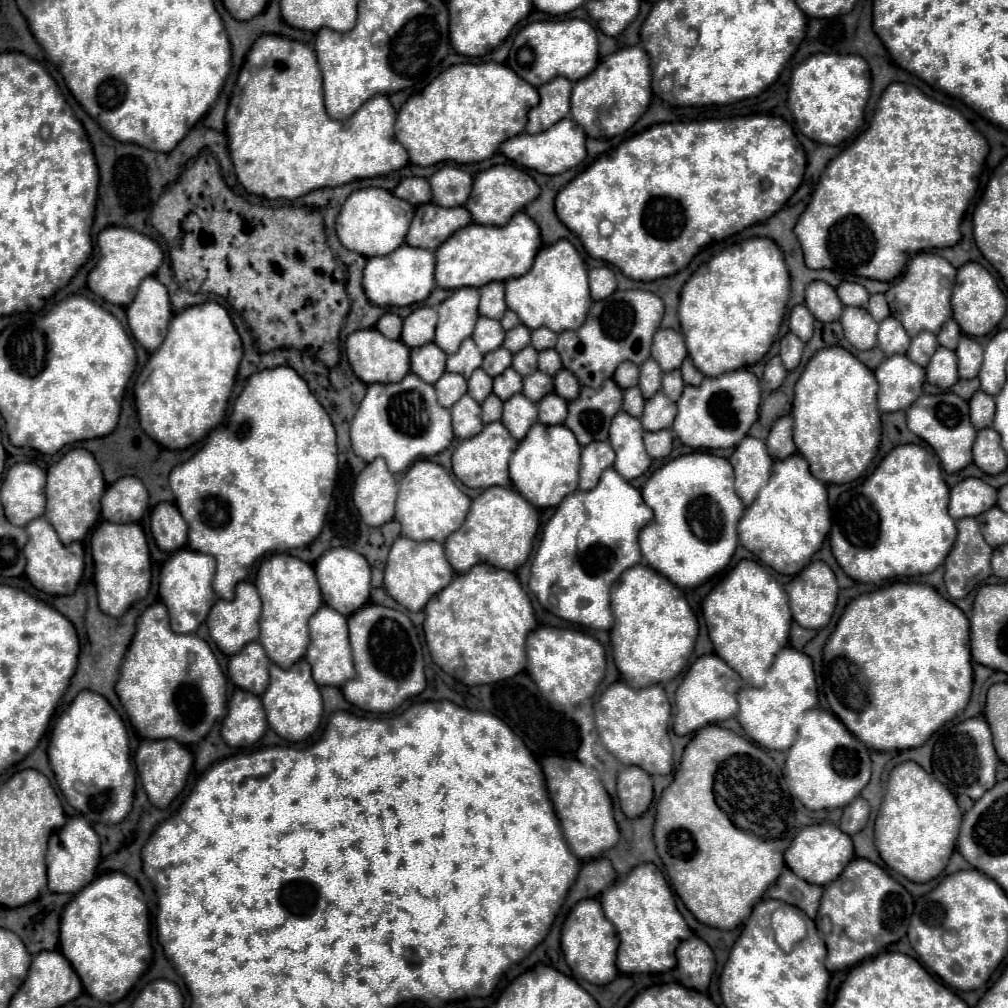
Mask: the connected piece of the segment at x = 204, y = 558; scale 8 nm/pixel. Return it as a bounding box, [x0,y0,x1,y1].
[160,549,216,633]

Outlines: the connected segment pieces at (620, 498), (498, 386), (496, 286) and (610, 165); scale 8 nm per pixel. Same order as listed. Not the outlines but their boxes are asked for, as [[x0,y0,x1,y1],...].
[[529,467,654,630],[494,367,522,401],[480,281,506,319],[556,115,806,281]]

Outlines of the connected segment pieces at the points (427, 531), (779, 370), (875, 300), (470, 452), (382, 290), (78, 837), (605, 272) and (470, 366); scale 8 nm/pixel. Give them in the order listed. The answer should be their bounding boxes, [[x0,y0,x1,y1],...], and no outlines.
[[396,461,470,541],[762,355,786,391],[868,293,890,321],[452,421,518,489],[364,245,434,307],[46,815,100,893],[588,267,616,301],[446,339,484,379]]

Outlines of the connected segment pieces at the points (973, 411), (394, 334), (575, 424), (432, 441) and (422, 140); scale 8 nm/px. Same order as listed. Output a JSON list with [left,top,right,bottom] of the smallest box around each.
[[970,391,996,429],[376,313,402,339],[564,379,622,447],[350,373,454,473],[396,61,536,167]]

